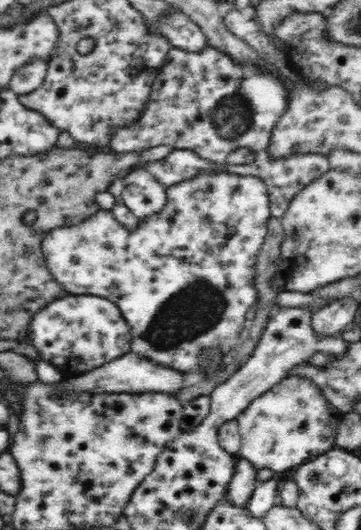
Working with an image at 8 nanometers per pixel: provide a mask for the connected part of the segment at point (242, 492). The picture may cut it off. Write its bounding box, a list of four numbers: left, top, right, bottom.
[227,457,258,508]

